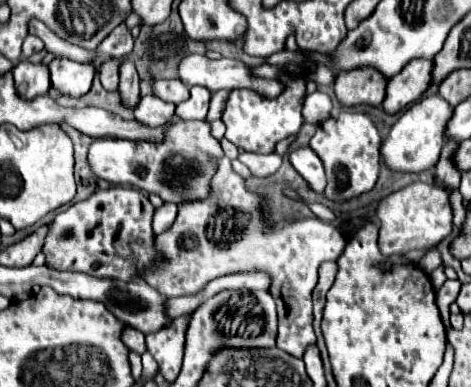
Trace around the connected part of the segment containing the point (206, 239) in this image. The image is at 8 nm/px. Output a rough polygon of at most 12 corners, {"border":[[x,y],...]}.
{"border":[[224,156],[214,196],[158,236],[162,296],[266,272],[276,344],[316,342],[318,266],[346,238],[320,218],[272,222]]}

